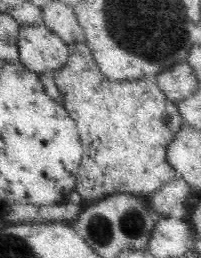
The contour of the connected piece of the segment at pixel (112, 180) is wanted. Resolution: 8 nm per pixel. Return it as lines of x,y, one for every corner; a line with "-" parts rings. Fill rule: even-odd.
76,46
70,53
67,63
51,74
63,96
62,105
75,120
81,141
83,141
85,153
77,169
75,191
81,193
85,201
93,202
107,195
121,193
147,197
161,189
161,185
174,180
177,173
167,161
166,149
182,125
182,115
178,110
178,105
161,93
161,88
157,87
158,83
154,78
109,81
109,78
99,71
99,66
89,51
81,53
81,47

